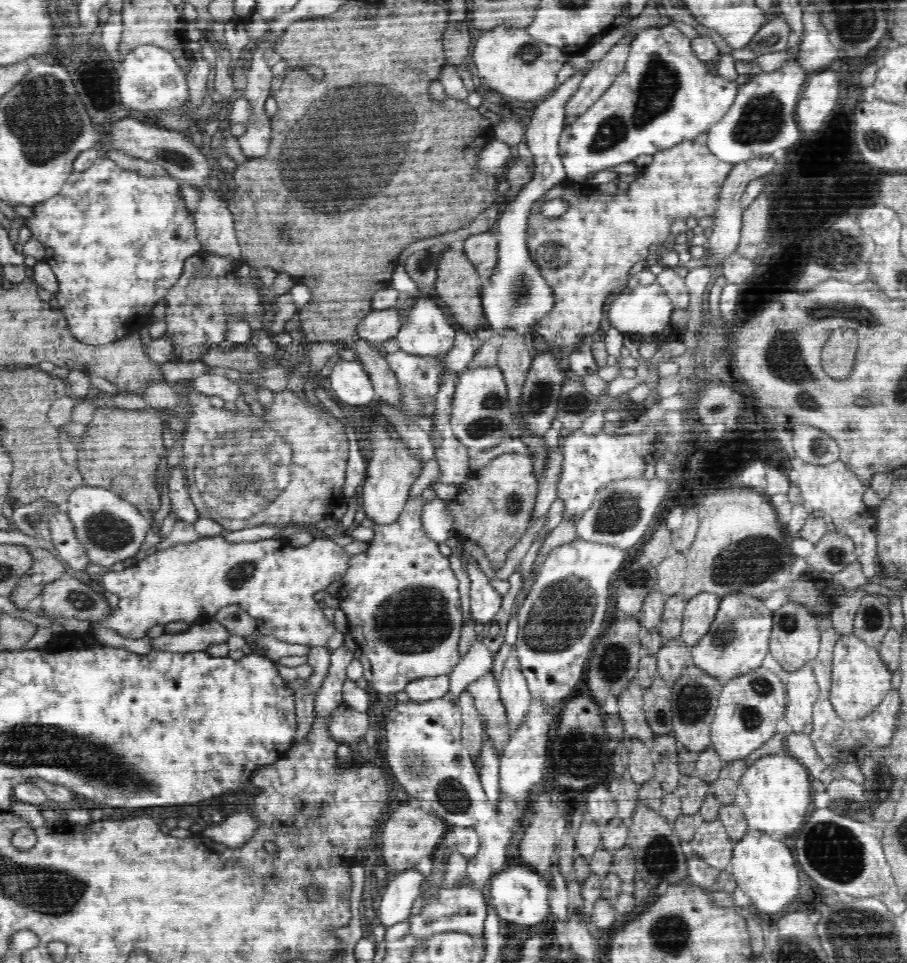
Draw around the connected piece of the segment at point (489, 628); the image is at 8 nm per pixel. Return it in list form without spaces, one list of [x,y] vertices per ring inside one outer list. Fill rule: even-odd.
[[[514,571],[507,580],[510,582],[511,587],[503,596],[499,611],[494,615],[492,620],[483,623],[483,630],[480,633],[481,643],[490,649],[492,656],[494,656],[495,652],[504,644],[506,625],[511,617],[510,613],[514,606],[516,595],[521,589],[520,573]]]

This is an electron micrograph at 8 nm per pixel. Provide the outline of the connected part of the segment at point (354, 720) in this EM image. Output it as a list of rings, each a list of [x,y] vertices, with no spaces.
[[[340,705],[332,714],[330,724],[327,726],[328,735],[336,743],[356,746],[356,742],[368,732],[368,713],[358,712],[354,709],[344,708]]]

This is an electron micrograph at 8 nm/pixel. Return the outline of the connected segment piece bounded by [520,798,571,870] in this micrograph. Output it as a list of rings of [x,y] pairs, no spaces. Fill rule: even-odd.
[[[549,798],[534,802],[532,822],[528,824],[520,842],[520,856],[526,864],[530,864],[530,868],[542,870],[550,866],[550,856],[556,856],[558,847],[554,822],[561,818],[571,819],[571,815],[566,815],[564,810],[558,810]]]

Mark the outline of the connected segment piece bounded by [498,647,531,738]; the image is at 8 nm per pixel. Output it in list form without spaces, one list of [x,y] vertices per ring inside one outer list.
[[[515,647],[509,652],[508,662],[504,662],[500,676],[499,691],[508,717],[510,717],[510,736],[512,738],[512,735],[516,734],[517,726],[524,719],[531,693],[527,687],[527,679],[524,678],[518,655],[515,654]]]

